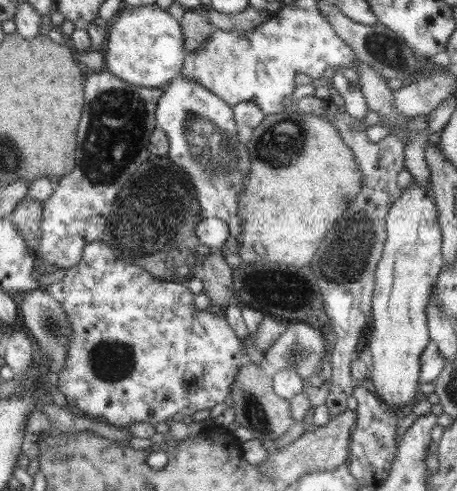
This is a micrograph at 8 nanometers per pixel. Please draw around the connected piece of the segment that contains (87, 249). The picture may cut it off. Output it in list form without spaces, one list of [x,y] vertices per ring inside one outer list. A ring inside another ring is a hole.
[[[94,241],[84,246],[82,260],[78,265],[66,269],[64,278],[58,284],[46,286],[42,293],[49,295],[58,302],[72,322],[73,334],[71,342],[66,347],[68,356],[66,356],[66,362],[62,366],[62,370],[58,372],[56,386],[65,395],[67,403],[80,409],[81,413],[84,413],[83,415],[88,415],[90,419],[92,417],[102,417],[110,425],[116,427],[128,427],[133,423],[140,422],[156,425],[156,423],[162,423],[162,421],[171,422],[178,418],[188,421],[196,411],[210,410],[218,403],[229,402],[230,386],[234,383],[235,375],[241,367],[241,353],[244,350],[244,342],[228,326],[224,315],[216,315],[209,308],[197,309],[193,305],[194,294],[191,293],[187,283],[180,284],[172,280],[160,280],[142,267],[120,261],[114,256],[110,247],[107,247],[101,241]]]

